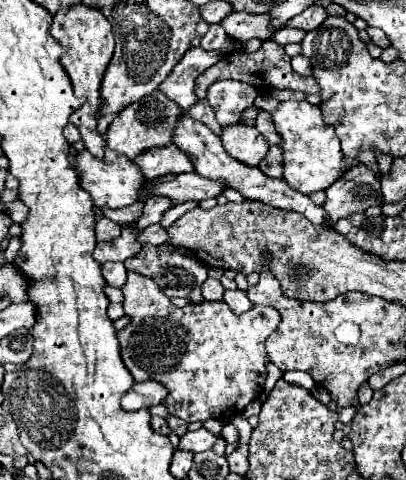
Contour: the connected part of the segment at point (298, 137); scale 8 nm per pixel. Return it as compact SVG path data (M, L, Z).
M302 100L302 102L280 102L278 108L272 112L272 122L276 126L276 132L282 138L282 150L284 150L284 176L282 180L292 186L294 190L302 194L326 190L332 182L336 182L344 170L342 170L342 148L338 136L332 132L332 128L322 120L320 108Z

